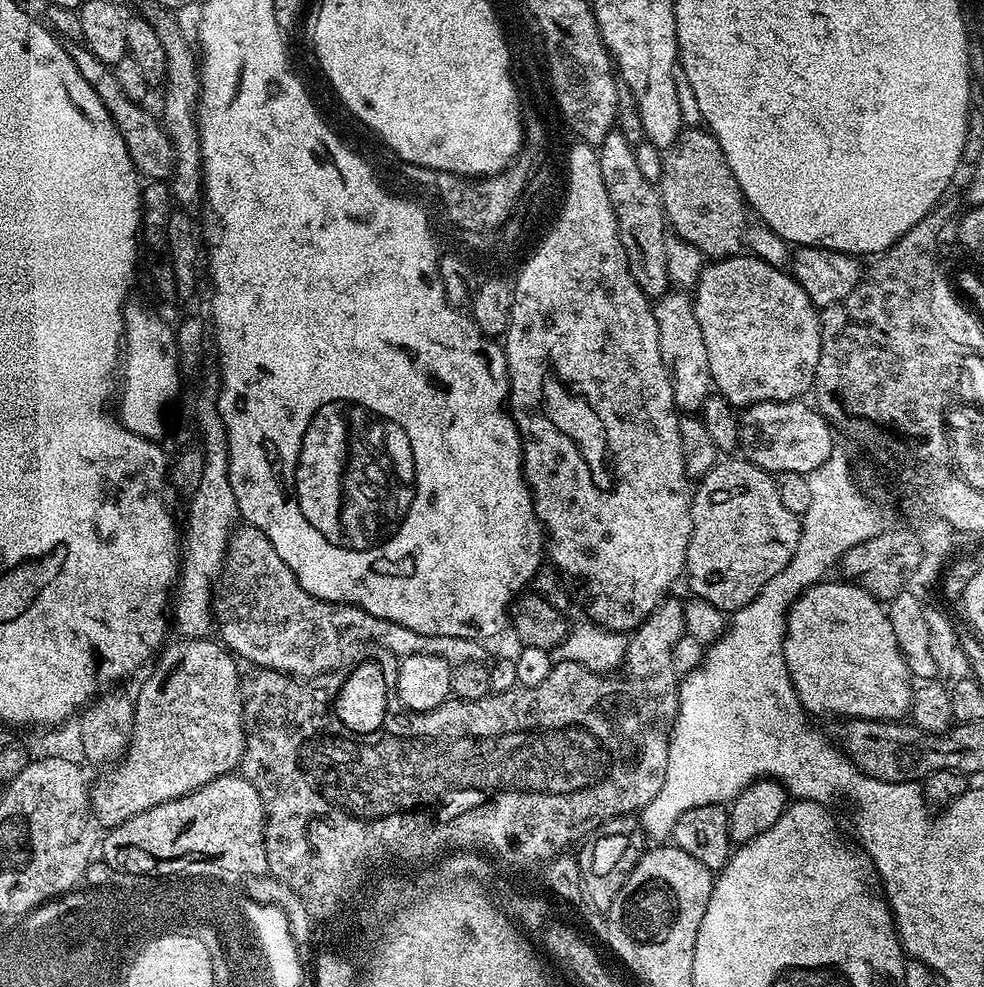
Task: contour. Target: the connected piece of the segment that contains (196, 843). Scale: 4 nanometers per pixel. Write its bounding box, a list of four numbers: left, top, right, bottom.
[107,774,264,877]

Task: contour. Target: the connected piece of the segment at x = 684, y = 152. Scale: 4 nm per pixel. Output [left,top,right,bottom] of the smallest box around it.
[658,126,749,261]

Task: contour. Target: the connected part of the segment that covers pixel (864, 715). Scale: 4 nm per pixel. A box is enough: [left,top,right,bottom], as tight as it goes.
[784,582,914,720]

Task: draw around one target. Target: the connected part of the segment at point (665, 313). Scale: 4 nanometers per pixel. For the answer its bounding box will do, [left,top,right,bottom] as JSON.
[654,290,714,414]

